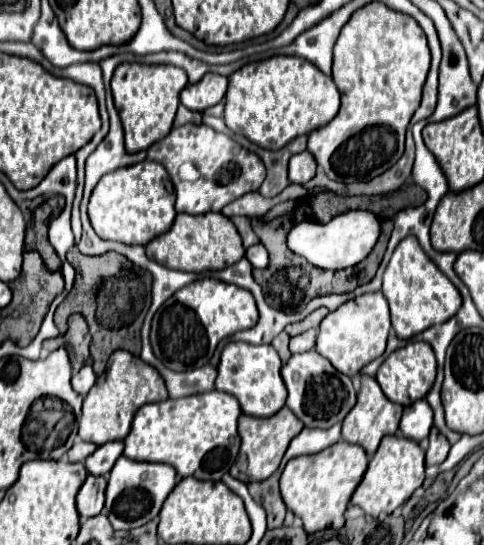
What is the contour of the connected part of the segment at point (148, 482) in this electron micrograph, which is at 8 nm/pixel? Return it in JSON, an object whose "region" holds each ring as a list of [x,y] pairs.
{"region":[[[125,455],[119,457],[115,467],[111,469],[109,483],[107,483],[107,501],[105,509],[109,521],[115,529],[135,529],[149,523],[163,507],[167,495],[177,485],[177,473],[171,465],[165,463],[141,463],[127,459]]]}

